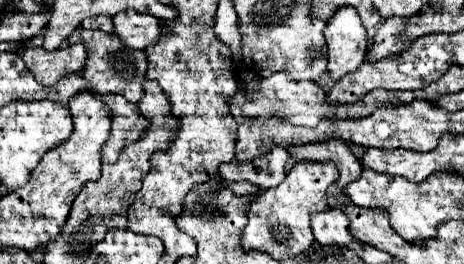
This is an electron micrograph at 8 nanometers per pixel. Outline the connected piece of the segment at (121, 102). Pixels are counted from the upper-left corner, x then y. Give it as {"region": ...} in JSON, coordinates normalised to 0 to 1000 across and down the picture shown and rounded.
{"region":[[[211,364],[241,402],[241,515],[224,553],[220,598],[241,614],[241,561],[263,568],[272,545],[297,538],[319,492],[319,455],[302,432],[297,402],[276,386],[267,364]]]}

